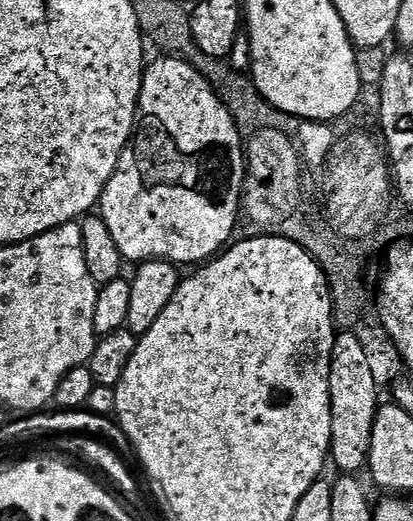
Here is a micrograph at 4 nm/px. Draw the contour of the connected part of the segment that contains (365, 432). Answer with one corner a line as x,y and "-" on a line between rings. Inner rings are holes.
356,332
337,333
330,364
330,462
348,476
360,472
356,470
363,471
368,465
374,418
382,405
380,394
376,391
376,374
372,371
372,358
368,355
368,350
358,335
359,333

